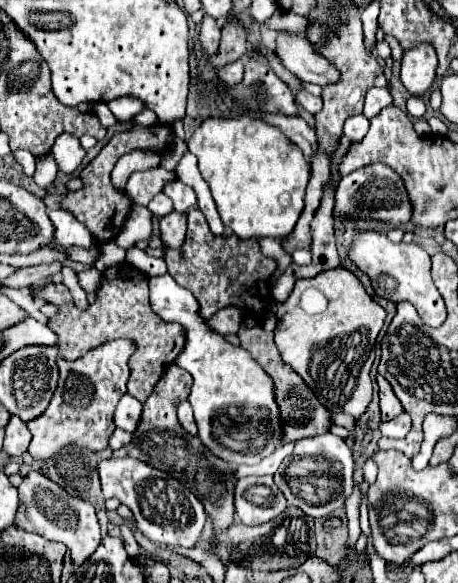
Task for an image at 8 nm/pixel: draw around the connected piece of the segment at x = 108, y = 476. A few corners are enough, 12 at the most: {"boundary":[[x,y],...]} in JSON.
{"boundary":[[104,459],[104,497],[154,543],[194,547],[206,511],[166,471]]}

